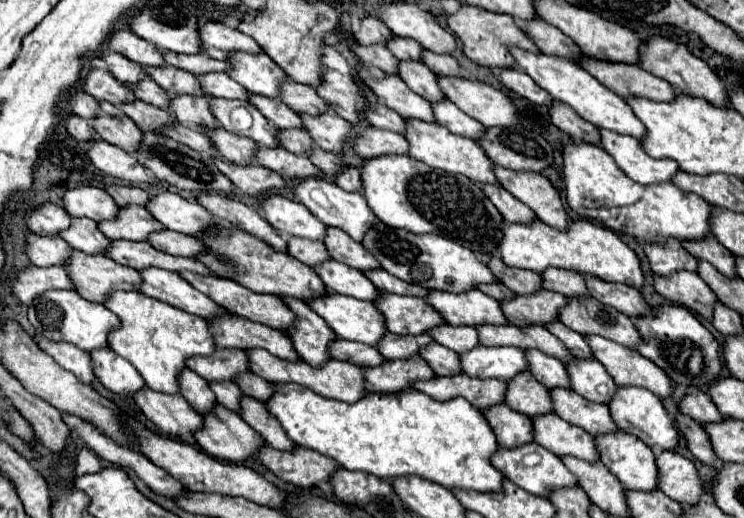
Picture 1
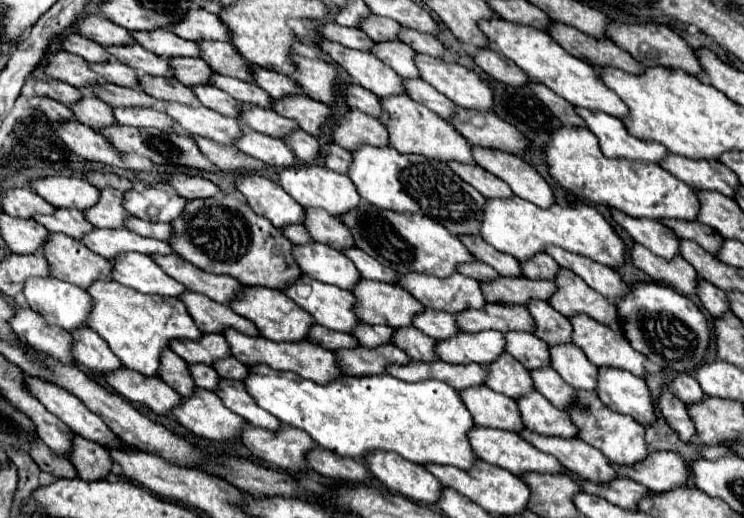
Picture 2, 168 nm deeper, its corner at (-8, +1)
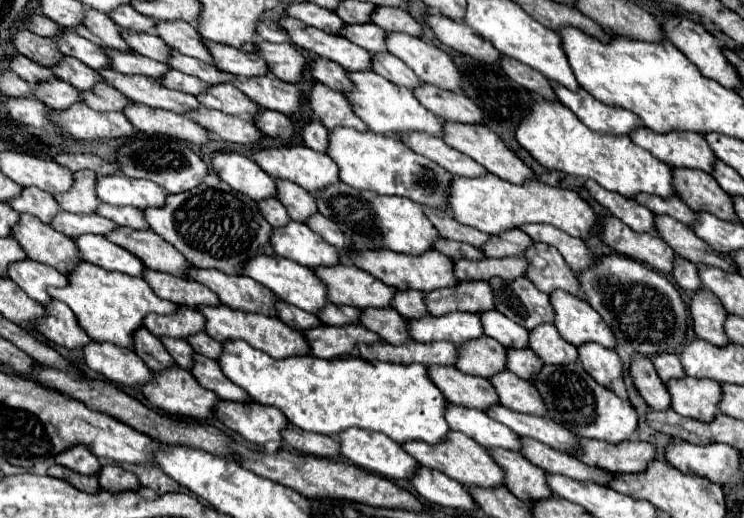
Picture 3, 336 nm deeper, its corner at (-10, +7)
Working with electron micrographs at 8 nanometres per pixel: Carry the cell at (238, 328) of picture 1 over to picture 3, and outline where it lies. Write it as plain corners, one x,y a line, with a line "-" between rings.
144,269
144,281
156,289
156,295
160,295
160,299
168,299
172,303
178,305
186,305
186,307
200,307
200,305
218,305
220,299
216,297
216,293
212,293
208,287
196,283
196,281
188,281
176,275
168,275
162,271
152,271
152,269

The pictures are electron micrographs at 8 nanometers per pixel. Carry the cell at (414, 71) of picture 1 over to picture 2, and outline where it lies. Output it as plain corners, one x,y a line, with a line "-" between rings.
392,41
392,43
376,43
372,51
382,63
390,65
402,79
420,79
420,71
414,63
416,53
406,47
402,41

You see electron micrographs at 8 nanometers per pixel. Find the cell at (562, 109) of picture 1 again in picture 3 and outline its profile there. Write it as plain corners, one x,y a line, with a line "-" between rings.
504,55
500,57
500,67
512,81
522,85
524,89
544,99
556,99
548,79
542,73
536,73
536,69
528,69
528,65
520,65
520,61
512,61
512,57
504,57

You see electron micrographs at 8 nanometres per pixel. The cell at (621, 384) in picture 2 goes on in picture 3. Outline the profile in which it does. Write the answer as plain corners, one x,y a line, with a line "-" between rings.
598,343
578,345
578,361
604,387
608,387
612,379
622,375
620,357
612,349
606,349

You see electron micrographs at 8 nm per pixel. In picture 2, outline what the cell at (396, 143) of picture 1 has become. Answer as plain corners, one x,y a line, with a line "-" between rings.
352,109
340,123
334,125
334,143
348,151
356,151
362,145
374,145
374,147
386,147
388,141
388,129
378,123
378,119
368,117
366,113

